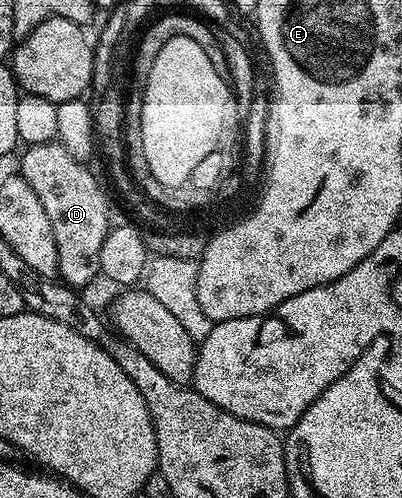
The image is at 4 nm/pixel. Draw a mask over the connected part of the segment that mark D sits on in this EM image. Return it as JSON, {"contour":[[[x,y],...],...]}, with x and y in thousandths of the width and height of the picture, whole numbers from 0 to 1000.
{"contour":[[[124,283],[109,291],[72,291],[55,301],[45,345],[92,384],[112,432],[132,456],[132,482],[142,486],[147,522],[144,562],[199,584],[234,556],[249,554],[251,492],[279,452],[271,444],[271,402],[246,363],[159,291]]]}

